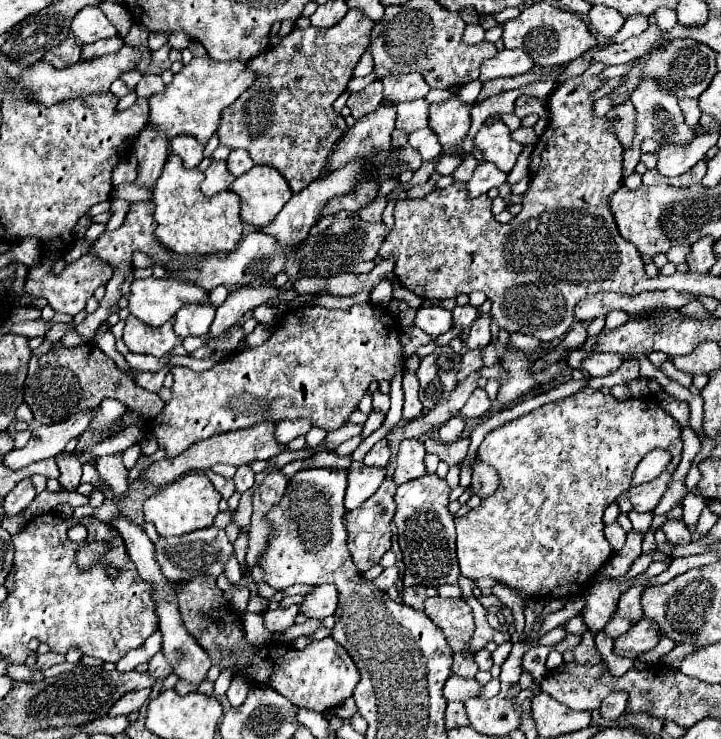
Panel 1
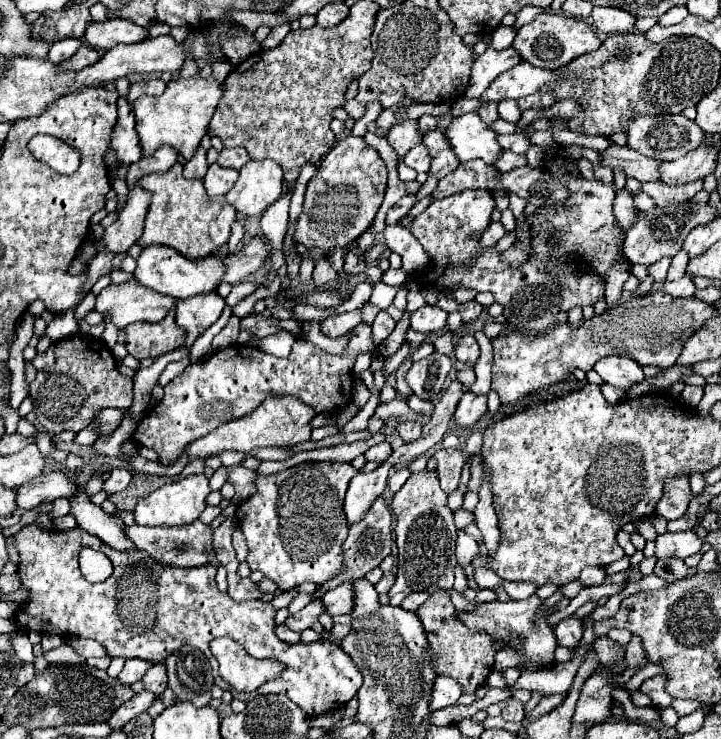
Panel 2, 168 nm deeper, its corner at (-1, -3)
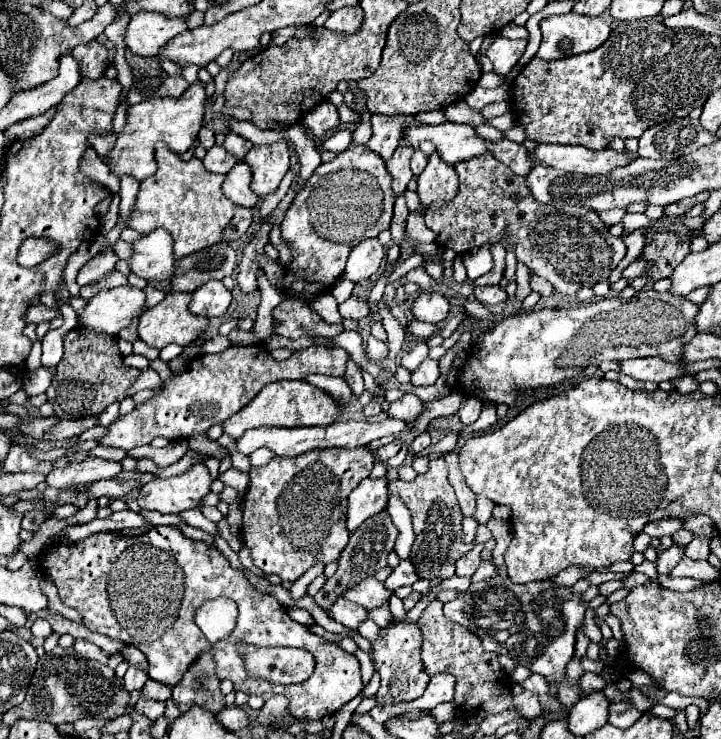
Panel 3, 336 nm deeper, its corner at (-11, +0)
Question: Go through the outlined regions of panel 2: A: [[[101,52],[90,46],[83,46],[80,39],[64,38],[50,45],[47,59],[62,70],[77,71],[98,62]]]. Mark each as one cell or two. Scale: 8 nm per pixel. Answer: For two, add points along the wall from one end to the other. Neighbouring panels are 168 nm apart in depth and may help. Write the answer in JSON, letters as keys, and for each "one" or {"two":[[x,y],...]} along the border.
{"A":{"two":[[82,44],[68,59],[57,65]]}}

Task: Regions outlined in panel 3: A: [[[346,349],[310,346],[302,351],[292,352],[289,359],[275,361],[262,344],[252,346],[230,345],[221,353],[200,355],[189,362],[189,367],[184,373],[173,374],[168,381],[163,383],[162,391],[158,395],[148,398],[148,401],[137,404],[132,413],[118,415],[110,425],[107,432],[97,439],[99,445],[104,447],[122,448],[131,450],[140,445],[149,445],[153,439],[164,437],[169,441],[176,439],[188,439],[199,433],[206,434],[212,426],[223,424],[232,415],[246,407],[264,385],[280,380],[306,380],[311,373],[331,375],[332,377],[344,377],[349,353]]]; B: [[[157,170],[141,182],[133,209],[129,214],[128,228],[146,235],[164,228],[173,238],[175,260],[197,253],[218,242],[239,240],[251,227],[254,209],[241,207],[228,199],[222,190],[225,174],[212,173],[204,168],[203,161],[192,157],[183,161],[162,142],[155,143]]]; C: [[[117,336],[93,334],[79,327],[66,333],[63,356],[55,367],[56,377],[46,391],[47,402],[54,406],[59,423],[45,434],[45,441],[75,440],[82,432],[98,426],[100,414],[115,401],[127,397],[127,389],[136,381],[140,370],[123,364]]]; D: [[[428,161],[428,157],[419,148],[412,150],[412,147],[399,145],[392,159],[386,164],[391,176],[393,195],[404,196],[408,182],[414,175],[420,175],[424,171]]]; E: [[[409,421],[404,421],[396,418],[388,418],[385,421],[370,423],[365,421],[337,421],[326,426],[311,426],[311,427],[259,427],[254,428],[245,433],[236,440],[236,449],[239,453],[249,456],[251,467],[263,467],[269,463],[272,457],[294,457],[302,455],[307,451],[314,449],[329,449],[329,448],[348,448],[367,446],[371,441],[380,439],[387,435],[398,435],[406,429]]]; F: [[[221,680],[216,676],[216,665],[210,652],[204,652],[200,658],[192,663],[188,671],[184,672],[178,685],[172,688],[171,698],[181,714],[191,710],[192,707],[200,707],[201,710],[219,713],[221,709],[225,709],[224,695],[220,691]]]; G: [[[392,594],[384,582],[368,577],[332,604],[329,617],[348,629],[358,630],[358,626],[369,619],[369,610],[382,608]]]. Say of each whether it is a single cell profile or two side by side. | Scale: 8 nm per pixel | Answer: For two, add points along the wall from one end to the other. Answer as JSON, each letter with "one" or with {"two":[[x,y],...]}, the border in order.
{"A":"one","B":"one","C":{"two":[[99,414],[79,417],[59,420]]},"D":{"two":[[414,150],[408,160],[408,166],[413,175]]},"E":{"two":[[275,455],[266,446],[263,446],[257,448],[249,456]]},"F":"one","G":{"two":[[342,596],[358,602],[369,609]]}}

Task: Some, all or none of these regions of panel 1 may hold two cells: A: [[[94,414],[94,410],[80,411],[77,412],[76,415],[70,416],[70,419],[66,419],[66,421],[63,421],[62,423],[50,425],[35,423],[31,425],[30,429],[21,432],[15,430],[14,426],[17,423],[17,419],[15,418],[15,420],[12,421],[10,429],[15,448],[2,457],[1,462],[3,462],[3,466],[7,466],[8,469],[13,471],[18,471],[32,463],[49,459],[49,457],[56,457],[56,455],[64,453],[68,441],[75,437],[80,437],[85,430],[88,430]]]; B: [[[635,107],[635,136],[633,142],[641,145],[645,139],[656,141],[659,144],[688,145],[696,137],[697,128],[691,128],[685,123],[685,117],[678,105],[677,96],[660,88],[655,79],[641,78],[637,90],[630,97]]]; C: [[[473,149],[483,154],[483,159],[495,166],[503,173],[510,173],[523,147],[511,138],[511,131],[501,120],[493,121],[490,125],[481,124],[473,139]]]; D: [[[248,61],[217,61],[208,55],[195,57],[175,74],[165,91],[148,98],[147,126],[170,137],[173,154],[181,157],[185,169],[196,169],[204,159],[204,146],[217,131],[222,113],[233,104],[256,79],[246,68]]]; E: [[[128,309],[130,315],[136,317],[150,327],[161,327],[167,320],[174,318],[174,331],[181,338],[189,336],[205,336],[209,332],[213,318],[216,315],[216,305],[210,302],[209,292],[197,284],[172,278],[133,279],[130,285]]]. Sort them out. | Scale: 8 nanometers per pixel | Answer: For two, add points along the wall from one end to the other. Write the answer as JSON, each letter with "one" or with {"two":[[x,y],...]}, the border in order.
{"A":{"two":[[31,428],[29,431],[30,437],[25,444],[21,448],[15,448]]},"B":"one","C":"one","D":{"two":[[170,139],[178,134],[189,134],[204,145]]},"E":{"two":[[209,302],[185,303],[173,315],[174,317]]}}

